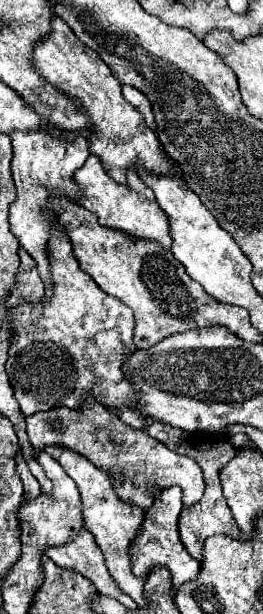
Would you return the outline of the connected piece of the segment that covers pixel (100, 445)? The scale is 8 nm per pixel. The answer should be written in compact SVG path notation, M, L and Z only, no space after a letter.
M87 400L77 410L51 408L47 412L27 416L27 434L37 452L43 452L45 446L63 446L85 456L97 468L109 472L117 496L127 504L145 509L153 504L154 499L145 492L147 482L157 484L159 488L167 488L173 484L181 486L185 506L199 502L203 496L203 472L193 458L167 450L165 446L161 446L161 442L145 436L145 432L139 432L117 420L117 416L113 416L107 408L101 408L101 404L93 404L93 400Z

